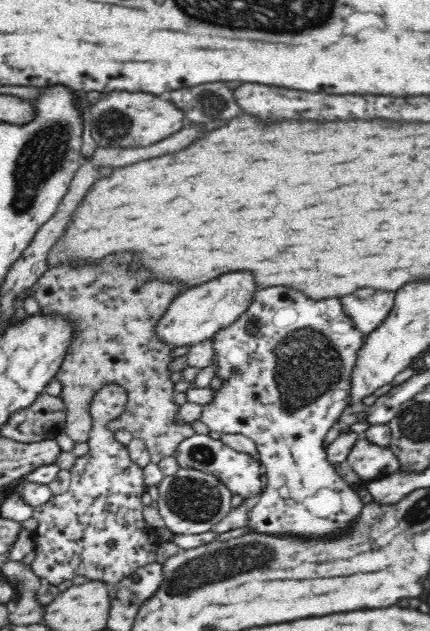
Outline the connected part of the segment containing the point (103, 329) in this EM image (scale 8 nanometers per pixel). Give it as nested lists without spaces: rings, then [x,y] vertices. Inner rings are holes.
[[[120,254],[120,256],[110,256],[98,268],[60,266],[56,270],[47,270],[34,286],[36,288],[34,299],[38,302],[39,314],[48,317],[60,315],[72,327],[72,342],[68,344],[60,370],[54,376],[62,385],[58,396],[64,401],[67,416],[66,428],[63,432],[74,442],[87,442],[94,426],[89,413],[91,400],[104,386],[118,385],[126,392],[126,404],[122,413],[107,422],[107,428],[114,432],[122,428],[132,432],[133,438],[142,439],[145,442],[151,462],[159,464],[163,458],[174,455],[183,440],[195,434],[190,423],[178,424],[174,421],[179,407],[172,402],[175,384],[168,379],[171,372],[167,369],[170,351],[173,348],[168,343],[162,343],[154,335],[156,322],[185,287],[180,284],[164,284],[158,280],[150,280],[148,272],[140,266],[138,260],[140,260],[138,256]]]

